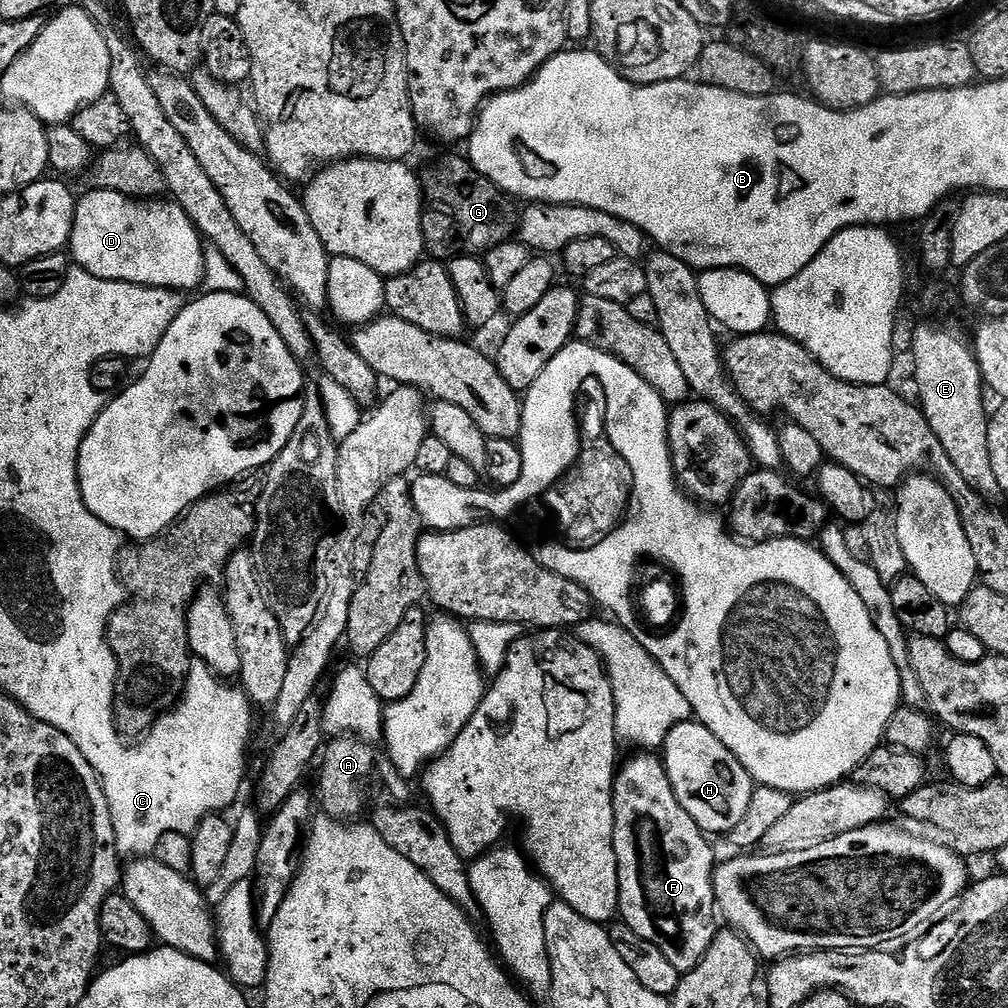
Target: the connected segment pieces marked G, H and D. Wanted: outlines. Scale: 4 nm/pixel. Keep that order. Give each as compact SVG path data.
M463 155L448 156L422 172L422 191L424 247L433 260L447 262L456 256L483 257L494 246L517 235L518 208L516 212L513 197L478 174Z
M681 726L675 728L666 738L662 749L664 768L668 771L674 794L682 802L682 810L698 822L706 834L721 832L727 834L734 830L750 806L754 781L745 773L742 762L734 758L703 726Z
M105 188L88 190L76 202L70 256L79 267L85 268L103 280L117 280L123 284L141 284L147 288L170 288L173 292L187 293L187 288L196 288L206 276L206 249L190 218L168 198L134 200Z

